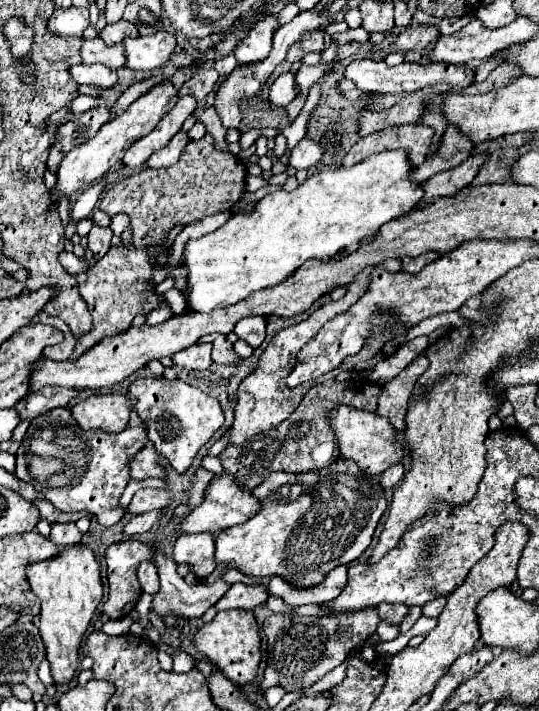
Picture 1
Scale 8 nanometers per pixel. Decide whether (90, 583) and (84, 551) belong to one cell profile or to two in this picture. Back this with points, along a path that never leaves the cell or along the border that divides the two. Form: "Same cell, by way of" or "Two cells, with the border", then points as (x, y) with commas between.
Same cell, by way of (91, 569)

